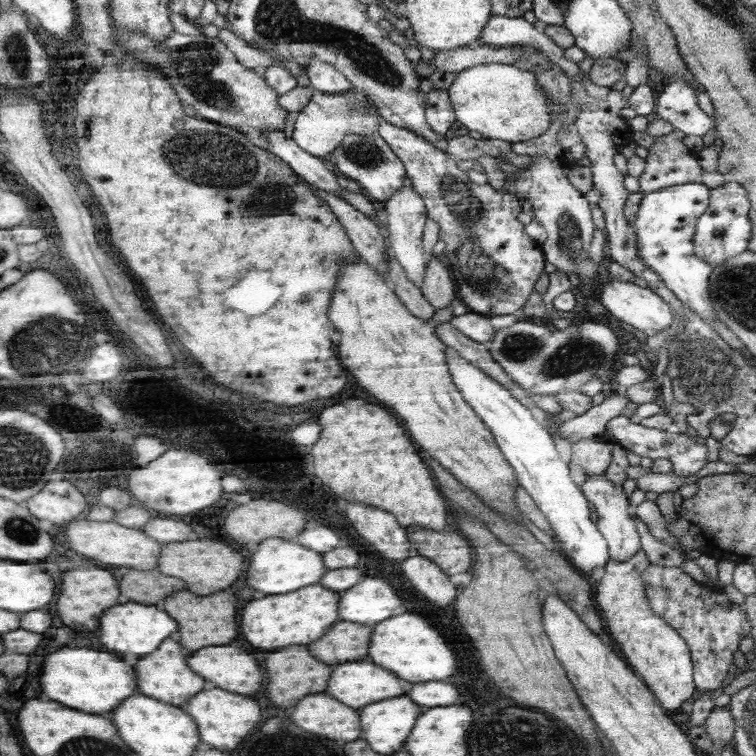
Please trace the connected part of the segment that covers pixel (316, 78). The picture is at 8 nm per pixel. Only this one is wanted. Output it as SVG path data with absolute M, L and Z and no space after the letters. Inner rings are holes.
M311 58L305 73L310 79L310 87L326 94L342 94L356 90L354 85L335 67L320 59Z

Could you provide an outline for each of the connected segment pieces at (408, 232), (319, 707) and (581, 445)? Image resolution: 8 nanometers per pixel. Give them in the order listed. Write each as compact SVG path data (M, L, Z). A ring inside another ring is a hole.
M406 177L405 186L401 188L391 198L386 201L386 214L388 214L387 242L389 244L389 254L393 256L404 269L407 279L416 286L421 287L425 283L425 275L427 272L426 253L422 247L423 231L425 230L425 222L428 217L428 209L425 207L423 198L413 189L411 180Z
M314 694L306 696L302 704L296 704L292 716L306 728L306 732L349 743L363 734L359 711L328 694Z
M580 440L572 446L571 463L584 469L587 476L604 475L611 464L613 442L604 440Z

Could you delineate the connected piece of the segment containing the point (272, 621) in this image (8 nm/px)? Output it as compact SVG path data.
M324 585L304 587L298 592L272 595L262 600L252 600L242 610L242 634L254 646L262 650L278 650L292 644L310 644L320 640L338 620L340 596Z

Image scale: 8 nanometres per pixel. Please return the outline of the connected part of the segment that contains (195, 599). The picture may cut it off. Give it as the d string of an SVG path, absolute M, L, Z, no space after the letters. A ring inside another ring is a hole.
M188 590L167 596L156 606L166 608L170 616L178 616L178 624L182 624L180 640L190 650L200 650L204 646L224 646L236 640L238 624L236 624L236 596L230 592L216 592L214 596L196 596Z

